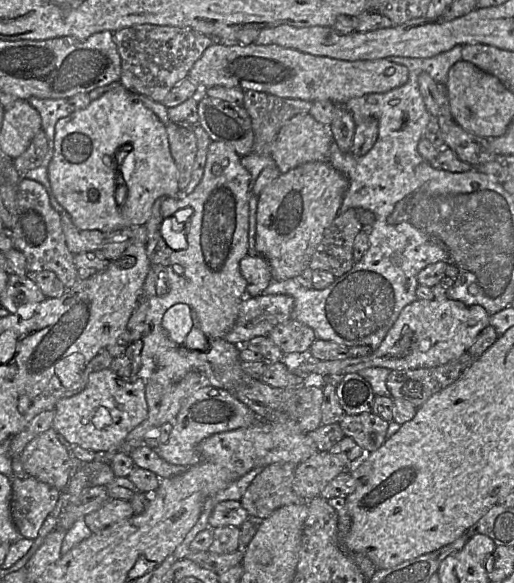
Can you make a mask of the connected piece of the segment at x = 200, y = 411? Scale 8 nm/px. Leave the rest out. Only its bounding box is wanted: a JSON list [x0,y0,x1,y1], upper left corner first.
[155,385,261,467]

